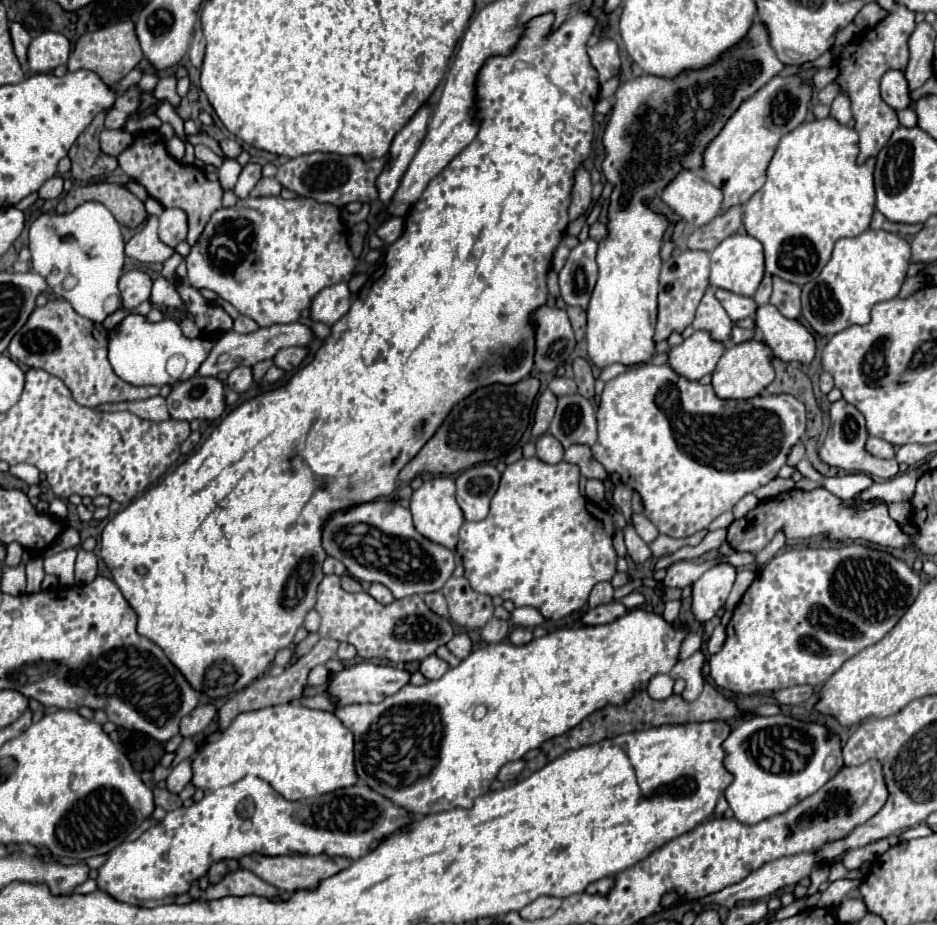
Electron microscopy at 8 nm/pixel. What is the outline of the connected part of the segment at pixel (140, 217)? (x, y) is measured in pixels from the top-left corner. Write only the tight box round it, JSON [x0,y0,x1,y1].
[57,183,147,227]

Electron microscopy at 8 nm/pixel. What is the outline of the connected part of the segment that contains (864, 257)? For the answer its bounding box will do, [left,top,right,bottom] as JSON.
[803,229,911,337]

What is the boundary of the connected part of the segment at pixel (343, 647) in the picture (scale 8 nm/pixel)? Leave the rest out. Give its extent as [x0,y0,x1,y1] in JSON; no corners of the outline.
[337,643,357,663]

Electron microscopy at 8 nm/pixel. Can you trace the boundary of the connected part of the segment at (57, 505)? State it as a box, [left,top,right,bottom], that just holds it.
[49,499,67,521]

